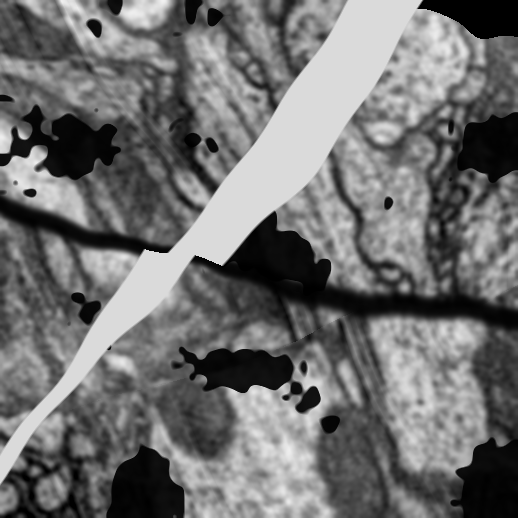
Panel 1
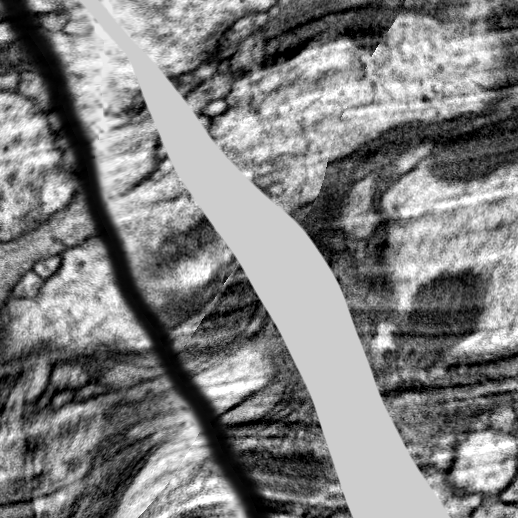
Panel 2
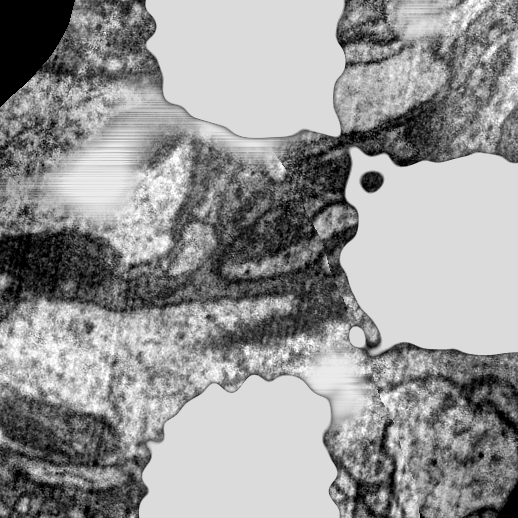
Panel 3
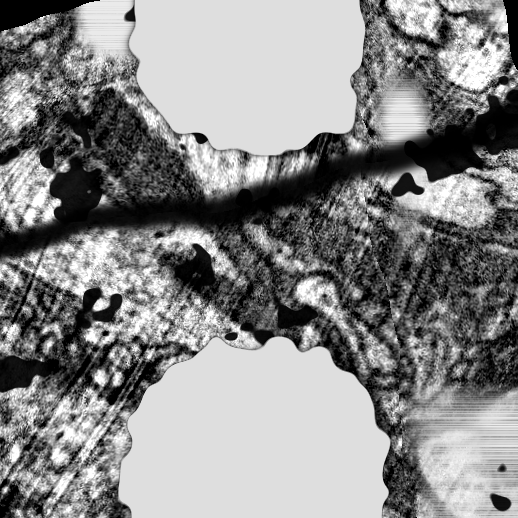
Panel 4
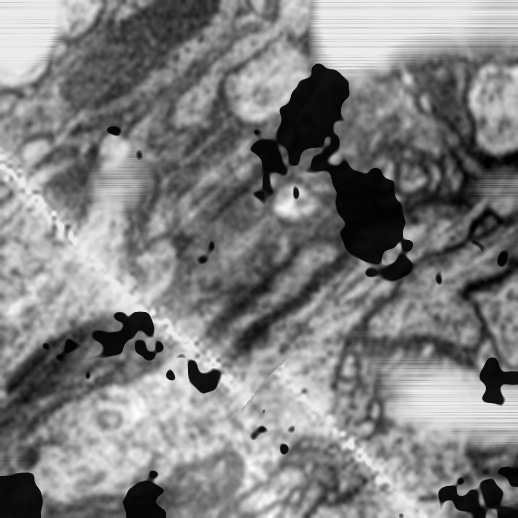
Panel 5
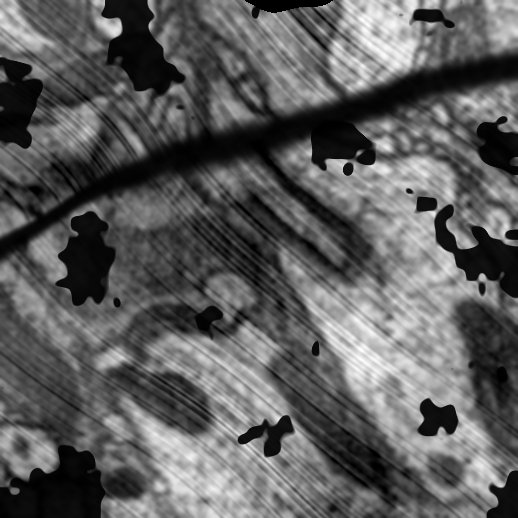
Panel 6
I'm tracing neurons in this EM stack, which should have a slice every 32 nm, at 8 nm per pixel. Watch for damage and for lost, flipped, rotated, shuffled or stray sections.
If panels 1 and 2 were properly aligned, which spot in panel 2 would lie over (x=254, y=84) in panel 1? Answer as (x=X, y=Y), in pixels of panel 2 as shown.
(x=60, y=266)

